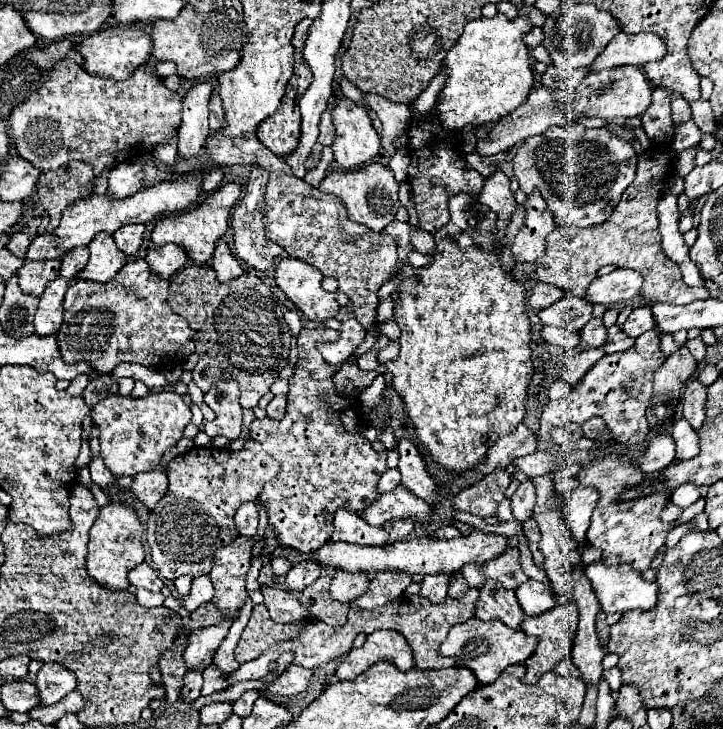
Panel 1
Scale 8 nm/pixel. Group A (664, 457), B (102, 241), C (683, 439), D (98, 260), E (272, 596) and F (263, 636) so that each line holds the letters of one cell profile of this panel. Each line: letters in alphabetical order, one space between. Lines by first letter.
A
B D
C
E
F

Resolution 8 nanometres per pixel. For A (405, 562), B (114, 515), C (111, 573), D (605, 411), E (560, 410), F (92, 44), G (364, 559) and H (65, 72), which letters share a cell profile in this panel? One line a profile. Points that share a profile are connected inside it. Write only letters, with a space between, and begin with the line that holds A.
A G
B C
D E
F
H

